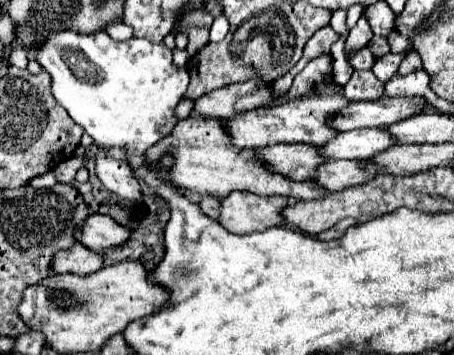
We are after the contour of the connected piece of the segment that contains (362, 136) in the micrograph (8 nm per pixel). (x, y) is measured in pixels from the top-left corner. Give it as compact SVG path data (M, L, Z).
M367 127L339 133L335 139L321 147L321 153L329 159L371 159L397 145L393 133L385 127Z

